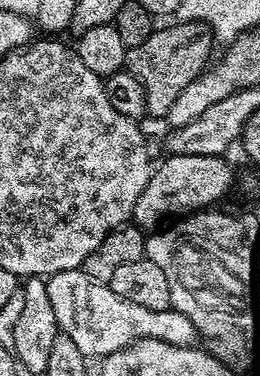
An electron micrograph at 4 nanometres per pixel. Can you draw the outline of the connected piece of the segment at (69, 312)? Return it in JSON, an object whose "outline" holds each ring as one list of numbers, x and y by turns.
{"outline":[[67,268,49,275,45,288,59,331,72,338,86,358,103,358,138,339,165,340,168,344,188,346,198,334,193,324,175,309,150,311,134,302,126,302,107,285,89,278,80,268]]}

